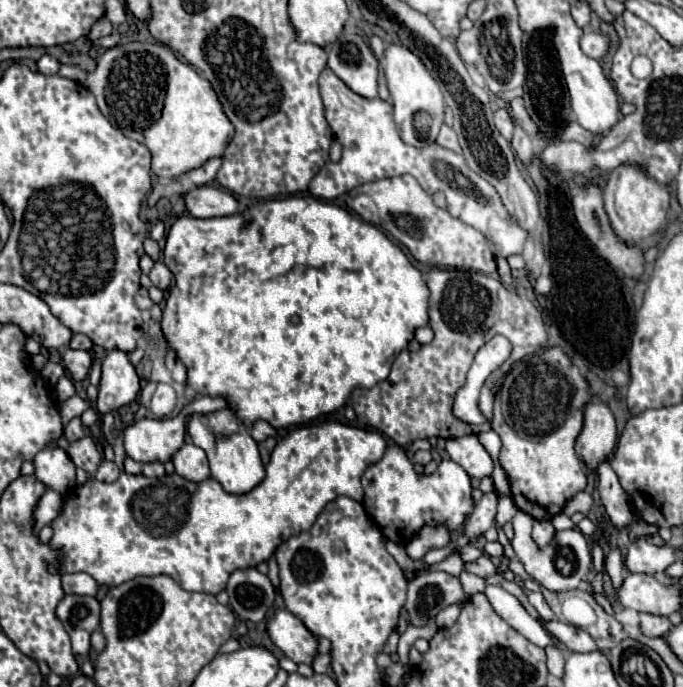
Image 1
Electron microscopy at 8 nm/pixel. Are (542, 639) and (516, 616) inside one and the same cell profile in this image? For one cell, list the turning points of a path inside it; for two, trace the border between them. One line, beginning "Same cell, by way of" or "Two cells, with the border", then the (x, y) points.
Same cell, by way of (529, 628)

